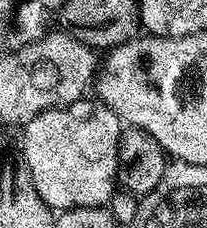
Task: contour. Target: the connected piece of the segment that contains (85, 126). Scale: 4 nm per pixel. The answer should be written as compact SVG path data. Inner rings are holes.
M86 98L68 104L66 108L52 108L40 112L31 122L23 125L21 152L25 155L25 168L29 171L32 191L49 208L99 208L108 205L115 196L117 178L117 151L121 141L123 122L105 104Z

